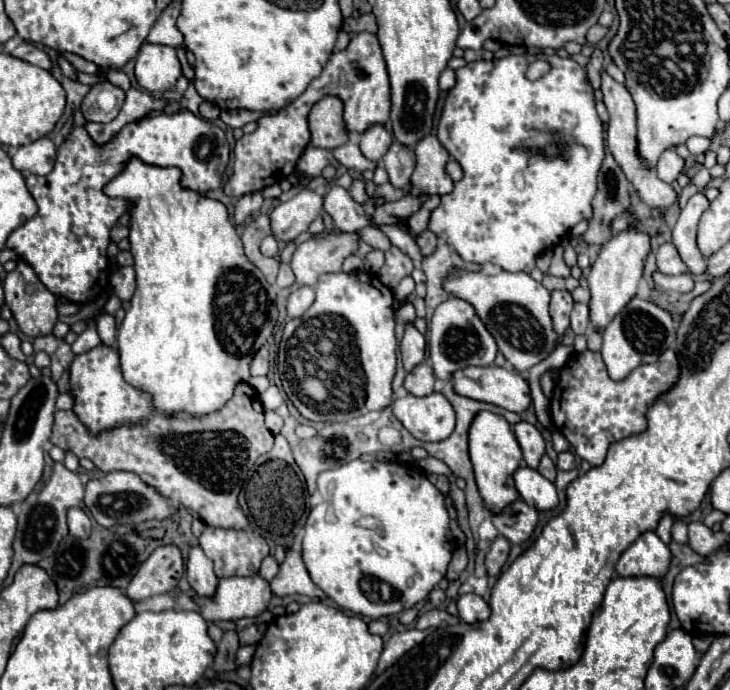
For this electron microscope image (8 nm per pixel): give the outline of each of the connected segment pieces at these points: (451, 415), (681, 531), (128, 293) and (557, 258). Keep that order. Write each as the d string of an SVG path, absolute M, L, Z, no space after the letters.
M441 393L393 401L393 415L419 441L443 441L455 429L455 411Z
M677 519L677 521L673 523L671 537L673 537L673 541L677 541L677 543L687 543L687 525L685 525L681 519Z
M121 267L111 275L111 285L115 287L115 295L123 301L129 301L135 291L135 271L133 267Z
M561 247L555 249L553 259L551 259L551 267L549 267L547 273L553 275L553 277L569 277L569 267L565 265L565 261L561 257Z

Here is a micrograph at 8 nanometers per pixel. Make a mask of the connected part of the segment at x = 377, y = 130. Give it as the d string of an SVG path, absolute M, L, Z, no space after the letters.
M373 125L361 135L359 145L361 145L361 151L365 153L365 157L369 157L371 161L379 161L387 153L391 143L393 143L393 139L391 139L389 131L383 125Z

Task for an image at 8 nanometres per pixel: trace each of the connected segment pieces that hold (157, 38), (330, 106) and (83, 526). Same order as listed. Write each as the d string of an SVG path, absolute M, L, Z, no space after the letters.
M181 3L167 5L165 11L155 21L155 25L151 27L151 31L147 35L147 41L149 43L159 43L159 45L171 45L171 47L183 45L183 35L175 25L175 21L179 17L179 11L181 11Z
M325 95L309 113L309 129L313 147L335 149L347 143L345 121L343 121L343 101L333 95Z
M69 509L67 513L67 523L69 523L69 533L77 539L87 539L91 535L91 521L85 515L83 509Z

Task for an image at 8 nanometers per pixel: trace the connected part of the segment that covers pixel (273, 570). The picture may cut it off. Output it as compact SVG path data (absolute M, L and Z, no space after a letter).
M271 555L265 557L263 563L261 563L261 569L259 569L259 575L261 575L265 581L271 581L271 579L277 575L277 571L279 571L277 561L275 561Z

